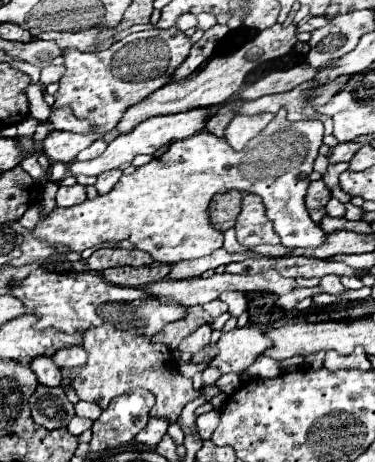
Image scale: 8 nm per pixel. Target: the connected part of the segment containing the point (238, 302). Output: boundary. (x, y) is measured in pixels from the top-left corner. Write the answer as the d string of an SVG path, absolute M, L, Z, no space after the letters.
M227 291L219 297L221 301L225 301L229 305L229 313L233 317L239 317L243 311L247 311L247 299L245 299L245 293L239 293L239 291Z

